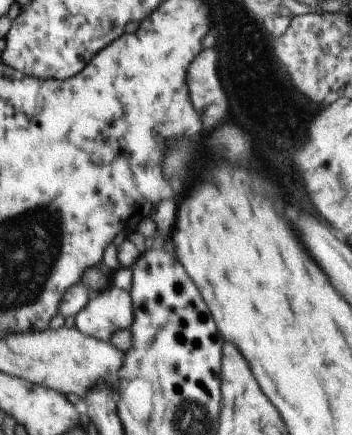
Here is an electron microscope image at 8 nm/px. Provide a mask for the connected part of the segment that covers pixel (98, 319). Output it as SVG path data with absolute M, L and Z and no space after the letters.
M111 285L108 289L94 294L73 321L75 327L86 335L110 342L117 331L130 330L135 321L132 294Z

